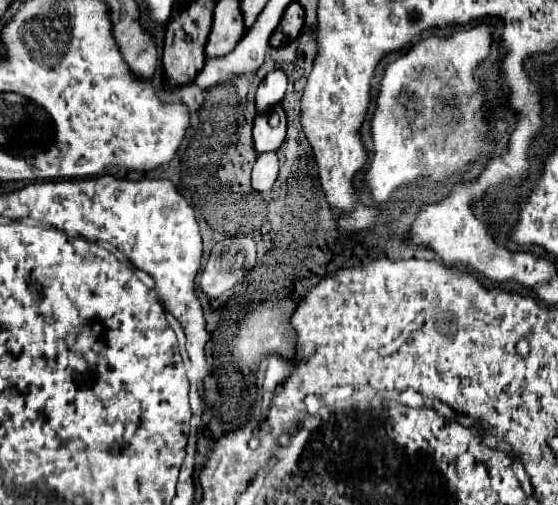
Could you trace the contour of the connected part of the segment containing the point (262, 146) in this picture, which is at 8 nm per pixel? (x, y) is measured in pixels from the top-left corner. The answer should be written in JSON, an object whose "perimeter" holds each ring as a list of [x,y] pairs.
{"perimeter":[[[275,107],[275,113],[279,115],[279,125],[271,127],[267,121],[267,115],[257,115],[255,125],[253,125],[253,147],[257,155],[267,153],[267,151],[277,151],[285,139],[287,123],[285,123],[285,113],[281,107]]]}

